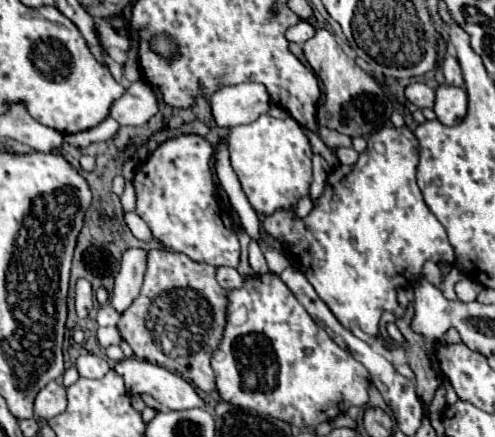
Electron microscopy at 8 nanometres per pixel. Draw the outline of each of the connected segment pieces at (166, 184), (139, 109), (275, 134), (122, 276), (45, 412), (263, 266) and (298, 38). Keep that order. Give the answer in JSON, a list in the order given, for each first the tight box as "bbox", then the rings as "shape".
[{"bbox":[133,135,241,267],"shape":[[[181,135],[175,139],[165,141],[159,145],[147,163],[143,163],[133,179],[135,195],[137,195],[137,215],[149,225],[153,237],[165,245],[167,251],[177,251],[187,255],[193,261],[207,263],[213,267],[237,267],[241,249],[237,235],[233,231],[233,221],[223,211],[217,195],[215,195],[215,181],[213,181],[213,147],[199,135]]]},{"bbox":[111,81,159,125],"shape":[[[145,81],[131,83],[121,99],[111,105],[111,117],[119,125],[143,125],[159,111],[157,95]]]},{"bbox":[229,115,313,215],"shape":[[[261,115],[253,123],[233,127],[229,131],[229,151],[233,171],[237,173],[243,193],[257,213],[271,215],[277,209],[293,209],[301,197],[309,195],[309,185],[313,181],[313,151],[309,137],[293,117],[277,119]]]},{"bbox":[111,249,147,313],"shape":[[[131,249],[127,255],[123,255],[121,271],[115,277],[113,293],[111,293],[111,307],[117,313],[123,313],[139,295],[143,285],[143,255],[147,255],[143,249]]]},{"bbox":[35,381,67,419],"shape":[[[51,381],[47,383],[35,397],[35,415],[43,419],[51,419],[67,409],[67,397],[65,397],[65,387]]]},{"bbox":[249,241,269,275],"shape":[[[255,241],[249,243],[249,263],[257,275],[269,272],[265,257],[261,253],[261,247]]]},{"bbox":[287,21,315,45],"shape":[[[299,21],[297,25],[293,25],[293,27],[287,29],[287,41],[293,41],[297,45],[303,45],[313,35],[315,35],[315,29],[307,21]]]}]

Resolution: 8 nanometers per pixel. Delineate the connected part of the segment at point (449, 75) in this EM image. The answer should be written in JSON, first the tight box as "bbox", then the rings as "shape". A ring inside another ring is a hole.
{"bbox":[443,55,463,87],"shape":[[[447,55],[445,57],[445,63],[443,63],[443,73],[445,73],[445,79],[449,85],[455,85],[455,87],[463,87],[463,73],[461,73],[461,67],[457,63],[457,59],[453,55]]]}

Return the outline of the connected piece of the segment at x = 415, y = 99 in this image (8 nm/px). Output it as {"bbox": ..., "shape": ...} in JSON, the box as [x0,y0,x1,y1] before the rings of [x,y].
{"bbox":[405,83,435,109],"shape":[[[411,83],[407,89],[405,89],[405,97],[417,105],[419,109],[423,107],[433,107],[435,103],[435,91],[429,89],[425,83]]]}

